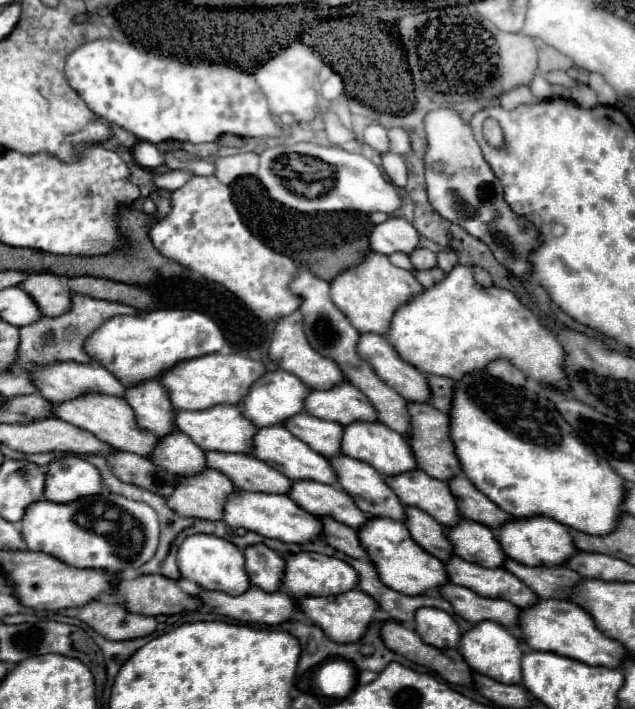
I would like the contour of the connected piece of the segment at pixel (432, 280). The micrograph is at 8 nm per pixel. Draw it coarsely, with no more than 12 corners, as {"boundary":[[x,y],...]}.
{"boundary":[[438,267],[414,271],[414,277],[424,285],[436,285],[446,277]]}

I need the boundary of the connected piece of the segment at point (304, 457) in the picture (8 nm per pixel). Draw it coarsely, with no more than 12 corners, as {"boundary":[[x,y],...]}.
{"boundary":[[286,427],[254,435],[256,459],[292,481],[334,485],[330,461]]}

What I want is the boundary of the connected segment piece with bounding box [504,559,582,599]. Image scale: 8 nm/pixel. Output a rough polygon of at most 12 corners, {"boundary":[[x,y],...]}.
{"boundary":[[504,567],[540,599],[566,599],[562,589],[582,581],[566,567]]}

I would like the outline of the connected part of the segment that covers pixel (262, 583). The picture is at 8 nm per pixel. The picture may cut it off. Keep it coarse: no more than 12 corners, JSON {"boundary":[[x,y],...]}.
{"boundary":[[262,543],[246,547],[252,585],[276,593],[284,559]]}

